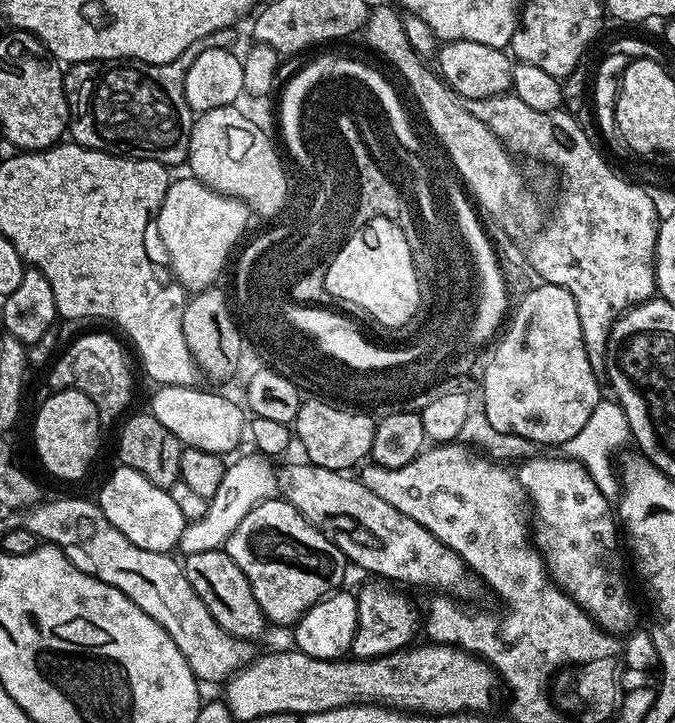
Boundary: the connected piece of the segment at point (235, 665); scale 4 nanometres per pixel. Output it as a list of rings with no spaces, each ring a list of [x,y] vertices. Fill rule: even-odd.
[[[52,500],[49,504],[41,503],[35,510],[29,511],[27,516],[27,527],[41,541],[63,550],[75,568],[114,586],[126,594],[130,602],[150,614],[150,618],[154,618],[154,622],[158,622],[158,626],[162,626],[166,634],[174,638],[197,681],[224,682],[252,663],[253,641],[224,632],[203,604],[202,598],[191,588],[183,563],[176,561],[175,555],[167,552],[142,550],[142,546],[134,546],[126,534],[119,532],[104,517],[99,503],[92,501],[91,504],[88,500]]]

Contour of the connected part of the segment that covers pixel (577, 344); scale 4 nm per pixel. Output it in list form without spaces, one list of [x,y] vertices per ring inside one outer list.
[[[543,282],[537,285],[537,288],[530,289],[521,298],[516,313],[511,313],[499,337],[500,345],[497,346],[492,361],[484,368],[484,416],[496,432],[508,432],[512,438],[533,440],[536,444],[563,446],[570,438],[574,438],[574,434],[578,434],[578,430],[582,430],[582,426],[586,426],[590,414],[594,414],[594,406],[601,402],[602,393],[600,384],[596,381],[597,369],[590,366],[582,338],[582,322],[578,322],[578,306],[574,302],[574,294],[562,286]]]

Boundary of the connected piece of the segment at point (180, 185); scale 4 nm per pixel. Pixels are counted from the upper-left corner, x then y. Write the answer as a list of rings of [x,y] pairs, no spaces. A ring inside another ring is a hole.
[[[185,176],[168,185],[166,198],[154,216],[154,232],[164,243],[168,264],[176,275],[175,283],[185,293],[195,294],[213,287],[247,224],[250,209],[233,197],[218,194],[193,176]]]

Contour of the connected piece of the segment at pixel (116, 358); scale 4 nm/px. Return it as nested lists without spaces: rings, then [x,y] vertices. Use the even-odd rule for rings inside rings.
[[[92,332],[89,336],[80,336],[60,357],[56,360],[56,365],[52,368],[52,373],[48,376],[49,389],[59,390],[62,388],[76,388],[98,410],[101,421],[108,422],[115,416],[123,417],[129,411],[128,403],[132,400],[132,372],[128,369],[128,356],[124,353],[124,348],[112,336],[107,336],[104,332]]]

